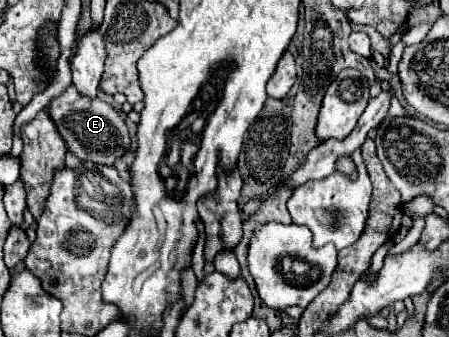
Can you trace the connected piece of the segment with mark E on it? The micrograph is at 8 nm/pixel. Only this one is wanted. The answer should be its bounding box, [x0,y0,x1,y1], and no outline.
[46,85,132,165]

